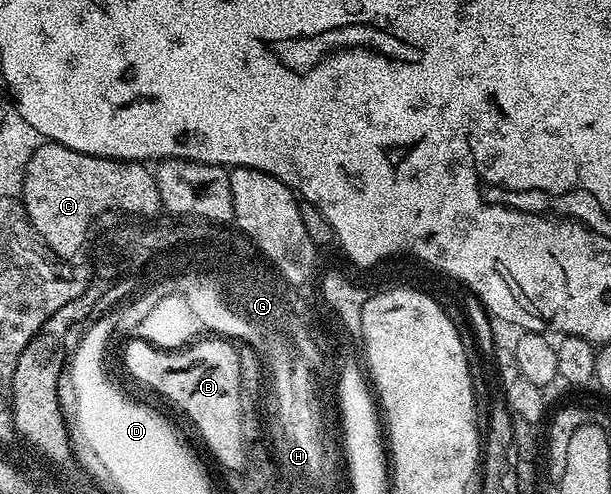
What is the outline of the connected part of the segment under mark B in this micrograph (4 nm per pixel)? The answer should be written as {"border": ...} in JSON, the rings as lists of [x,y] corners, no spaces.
{"border":[[[132,337],[122,351],[122,363],[136,382],[151,387],[156,394],[163,395],[172,406],[179,407],[190,418],[191,425],[198,430],[199,437],[206,442],[207,449],[214,454],[220,466],[227,467],[230,473],[241,472],[246,450],[242,449],[241,421],[237,408],[238,400],[244,396],[244,382],[241,379],[238,348],[233,342],[222,337],[202,337],[181,349],[162,350],[148,340]]]}

